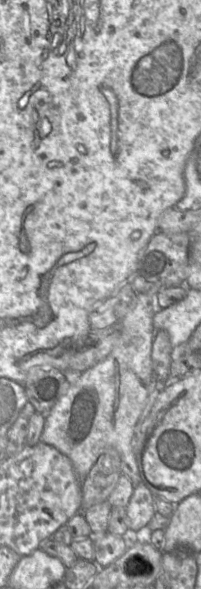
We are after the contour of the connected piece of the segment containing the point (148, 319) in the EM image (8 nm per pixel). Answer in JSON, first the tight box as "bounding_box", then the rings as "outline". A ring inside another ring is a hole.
{"bounding_box":[41,286,167,487],"outline":[[[153,286],[149,291],[145,293],[138,293],[137,300],[133,308],[117,324],[119,326],[120,337],[118,342],[114,346],[113,350],[111,351],[111,353],[104,360],[84,371],[80,376],[76,376],[76,378],[72,378],[70,380],[69,387],[65,392],[65,394],[58,400],[58,402],[51,409],[51,411],[47,415],[45,415],[46,419],[45,419],[44,429],[41,435],[41,442],[55,447],[62,454],[66,455],[71,460],[74,470],[77,474],[77,477],[81,482],[87,477],[91,468],[94,466],[100,455],[105,453],[107,449],[115,449],[120,455],[122,474],[126,475],[131,479],[132,483],[134,484],[134,487],[136,487],[136,485],[138,485],[139,483],[143,483],[141,475],[139,473],[137,457],[135,456],[133,451],[133,438],[134,438],[136,424],[138,423],[139,418],[147,403],[148,394],[149,394],[149,384],[152,380],[151,353],[152,353],[152,346],[155,337],[155,332],[156,332],[153,325],[153,316],[155,311],[157,310],[156,295],[159,292],[159,290],[161,290],[162,288],[167,288],[167,287]]]}

